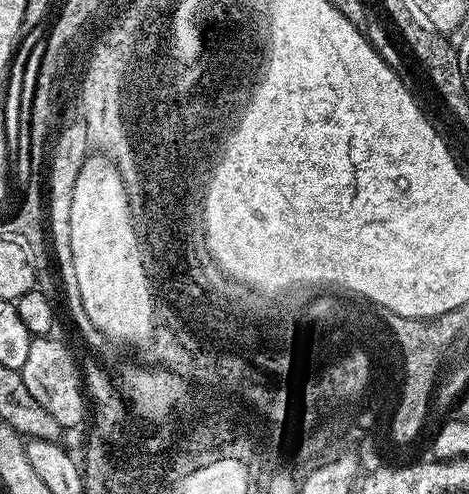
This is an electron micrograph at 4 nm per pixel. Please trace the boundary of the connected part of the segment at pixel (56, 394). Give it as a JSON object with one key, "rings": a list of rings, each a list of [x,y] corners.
{"rings":[[[38,336],[33,339],[28,348],[28,360],[24,360],[24,368],[20,371],[28,392],[52,415],[63,428],[78,426],[86,418],[88,399],[83,391],[83,376],[79,363],[70,355],[70,350],[62,342],[57,342],[54,336]]]}

